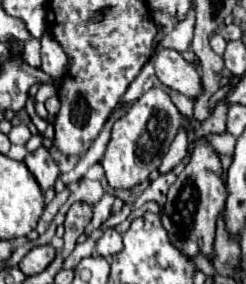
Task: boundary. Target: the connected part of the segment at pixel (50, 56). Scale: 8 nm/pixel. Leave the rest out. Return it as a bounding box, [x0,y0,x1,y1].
[42,34,68,78]

